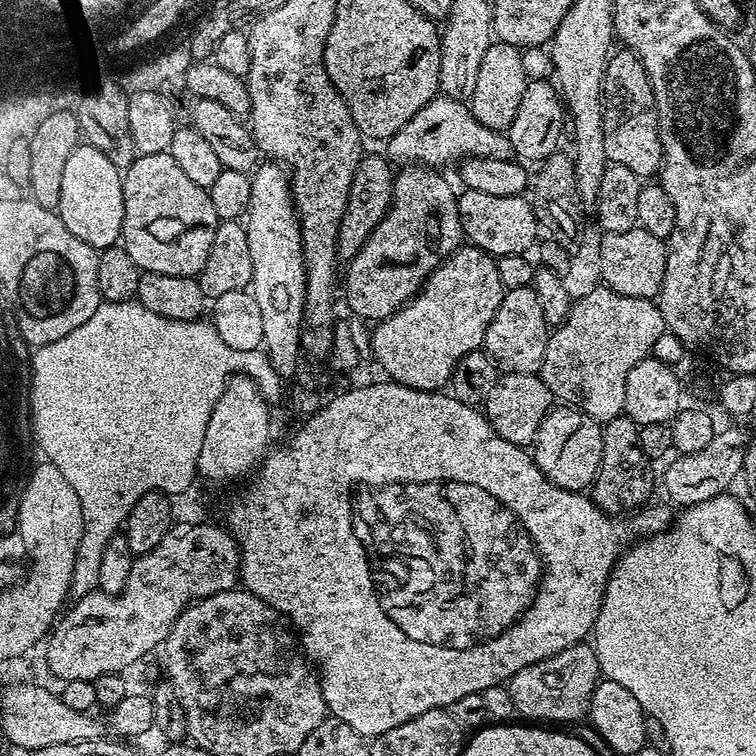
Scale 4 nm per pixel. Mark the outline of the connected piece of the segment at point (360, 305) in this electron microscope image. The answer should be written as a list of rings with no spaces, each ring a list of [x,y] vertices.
[[[415,162],[395,173],[392,177],[392,201],[378,226],[366,238],[358,254],[347,261],[348,273],[344,276],[344,300],[348,303],[348,312],[360,316],[367,322],[385,320],[403,304],[407,304],[428,279],[428,275],[438,267],[449,254],[461,247],[465,239],[458,214],[458,192],[448,185],[437,169]]]

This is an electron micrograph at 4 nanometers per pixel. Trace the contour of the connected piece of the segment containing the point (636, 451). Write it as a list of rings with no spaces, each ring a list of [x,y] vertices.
[[[621,414],[612,420],[603,421],[600,433],[602,462],[590,489],[590,499],[608,515],[619,517],[647,505],[653,499],[651,498],[653,465],[638,446],[638,426],[630,417]]]

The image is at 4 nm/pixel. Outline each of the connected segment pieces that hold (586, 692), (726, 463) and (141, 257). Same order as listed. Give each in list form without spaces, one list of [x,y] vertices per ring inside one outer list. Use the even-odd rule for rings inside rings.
[[[581,642],[542,662],[534,662],[534,666],[518,670],[518,674],[514,674],[506,686],[510,690],[510,698],[514,698],[517,713],[521,717],[524,715],[525,721],[572,726],[587,717],[590,698],[594,694],[596,683],[601,679],[596,651],[591,643]]]
[[[721,429],[710,440],[705,450],[695,451],[694,454],[681,453],[676,460],[666,468],[662,482],[667,496],[680,508],[708,501],[712,497],[723,495],[736,478],[743,473],[745,467],[744,452],[748,444],[745,434],[736,429]]]
[[[145,152],[137,155],[128,168],[122,172],[122,226],[119,243],[134,258],[136,267],[146,272],[158,274],[178,274],[179,276],[199,277],[202,266],[206,266],[206,254],[210,254],[210,242],[214,242],[217,226],[214,204],[208,197],[208,189],[198,186],[170,158],[166,152]]]

